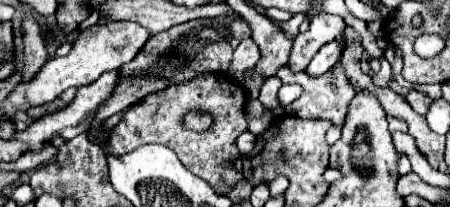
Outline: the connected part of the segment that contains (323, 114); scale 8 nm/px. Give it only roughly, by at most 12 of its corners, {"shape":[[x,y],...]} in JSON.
{"shape":[[287,67],[283,84],[299,84],[302,96],[286,108],[300,118],[344,126],[356,96],[336,70],[311,78]]}

